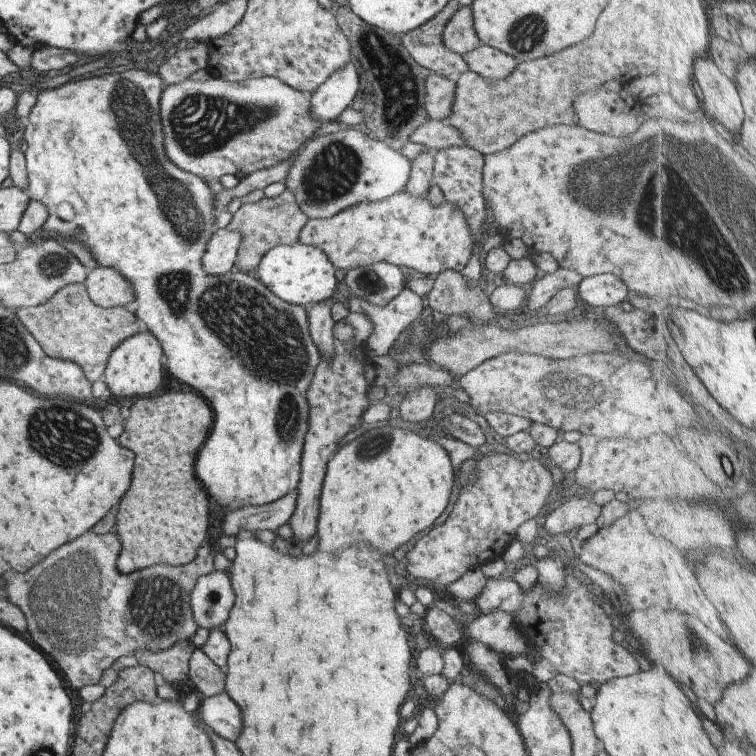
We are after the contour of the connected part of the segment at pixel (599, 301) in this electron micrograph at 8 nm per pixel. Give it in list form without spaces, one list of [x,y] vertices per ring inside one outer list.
[[[612,273],[583,277],[578,292],[584,302],[598,311],[624,302],[631,293],[627,284]]]

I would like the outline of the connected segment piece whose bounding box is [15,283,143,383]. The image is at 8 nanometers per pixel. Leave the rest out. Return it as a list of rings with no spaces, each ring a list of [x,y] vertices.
[[[84,283],[68,284],[45,303],[35,307],[20,307],[15,313],[47,356],[72,360],[91,383],[103,380],[108,357],[114,348],[143,329],[136,314],[125,306],[102,308],[94,304]]]

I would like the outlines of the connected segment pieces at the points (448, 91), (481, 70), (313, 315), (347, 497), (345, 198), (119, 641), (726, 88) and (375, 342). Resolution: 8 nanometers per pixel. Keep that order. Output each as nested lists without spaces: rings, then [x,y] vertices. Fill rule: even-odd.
[[[429,73],[426,77],[426,110],[430,119],[444,122],[452,114],[456,87],[451,78]]]
[[[481,44],[463,55],[470,71],[490,80],[502,80],[518,66],[515,58],[492,46]]]
[[[324,300],[324,302],[312,306],[310,312],[307,313],[311,339],[319,352],[319,358],[324,358],[326,362],[332,360],[334,350],[336,350],[332,332],[335,322],[330,315],[331,305],[330,300]]]
[[[395,422],[364,432],[334,453],[326,466],[316,526],[320,550],[338,550],[340,546],[356,542],[370,542],[382,552],[394,552],[396,546],[408,542],[424,528],[432,527],[444,514],[450,504],[455,470],[450,456],[440,444],[428,440],[426,434],[418,436],[415,430],[406,428],[404,424]]]
[[[341,126],[337,132],[322,135],[308,142],[298,152],[283,183],[296,198],[296,204],[300,206],[307,220],[324,220],[331,219],[338,212],[352,208],[356,204],[378,202],[402,192],[410,178],[410,170],[411,162],[406,156],[396,152],[395,148],[390,148],[385,142],[374,140],[364,128]]]
[[[88,531],[74,542],[68,542],[58,550],[50,552],[40,564],[22,574],[20,580],[24,580],[26,588],[14,586],[6,590],[10,602],[19,606],[24,612],[28,622],[28,632],[34,639],[34,644],[46,656],[56,660],[56,668],[76,690],[100,684],[103,672],[118,658],[132,656],[139,650],[164,652],[174,644],[178,644],[180,640],[191,641],[199,628],[190,607],[190,596],[198,579],[215,571],[214,556],[210,553],[206,557],[197,555],[188,564],[178,566],[156,564],[125,575],[120,574],[117,569],[120,548],[122,544],[116,534],[106,534],[100,538],[100,535]],[[40,574],[44,574],[44,580],[36,580]]]
[[[712,56],[696,61],[695,77],[703,90],[705,114],[733,134],[742,132],[746,112],[738,86],[732,82],[732,78],[722,72]]]
[[[405,287],[384,306],[376,306],[353,295],[350,297],[349,310],[365,314],[373,324],[373,331],[367,340],[366,356],[376,357],[388,354],[400,332],[420,317],[424,304],[421,296]]]

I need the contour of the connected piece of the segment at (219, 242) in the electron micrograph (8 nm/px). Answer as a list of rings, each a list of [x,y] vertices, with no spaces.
[[[228,227],[217,229],[202,256],[204,272],[210,276],[221,277],[222,274],[234,270],[241,240],[242,236],[236,230],[228,230]]]

